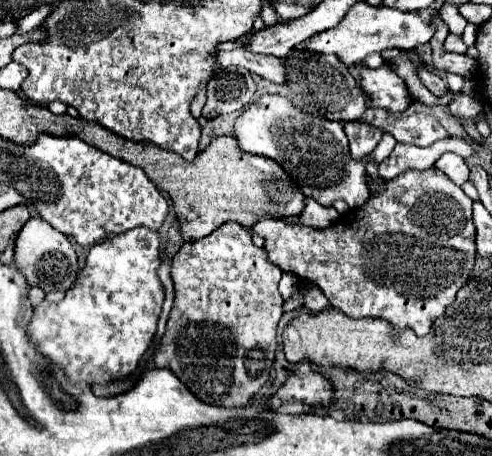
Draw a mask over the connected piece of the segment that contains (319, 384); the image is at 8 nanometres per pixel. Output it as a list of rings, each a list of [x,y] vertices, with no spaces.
[[[300,361],[294,367],[296,371],[270,399],[272,409],[278,409],[284,403],[302,403],[306,407],[326,407],[328,403],[332,403],[330,383],[322,375],[314,373],[312,363]]]

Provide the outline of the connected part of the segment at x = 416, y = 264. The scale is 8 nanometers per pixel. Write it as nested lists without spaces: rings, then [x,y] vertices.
[[[434,167],[426,171],[410,169],[400,173],[386,183],[386,189],[370,195],[360,209],[344,213],[334,225],[320,229],[320,277],[312,255],[316,247],[314,229],[290,225],[280,219],[264,219],[258,221],[256,227],[256,233],[264,237],[264,249],[270,263],[290,275],[296,275],[300,281],[316,285],[328,297],[330,305],[348,317],[376,317],[388,321],[394,327],[394,335],[402,329],[412,329],[418,337],[424,337],[432,323],[454,303],[458,289],[470,279],[476,257],[472,199],[462,191],[462,187],[454,185]]]

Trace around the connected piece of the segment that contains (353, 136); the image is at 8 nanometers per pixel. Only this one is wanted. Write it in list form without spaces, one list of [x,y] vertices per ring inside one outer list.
[[[346,123],[344,131],[348,137],[350,153],[352,153],[352,157],[356,157],[356,161],[362,161],[366,157],[366,153],[372,153],[382,137],[380,129],[366,125],[366,123]]]

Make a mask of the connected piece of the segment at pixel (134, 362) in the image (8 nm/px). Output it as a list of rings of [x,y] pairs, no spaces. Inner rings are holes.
[[[136,227],[128,233],[120,233],[120,237],[110,237],[102,243],[96,243],[86,257],[84,269],[78,273],[76,285],[66,293],[66,297],[60,303],[42,301],[36,307],[28,333],[46,357],[66,371],[70,381],[86,381],[90,385],[110,383],[130,375],[138,367],[142,355],[152,345],[156,323],[166,297],[164,285],[158,277],[160,251],[162,247],[158,233],[152,233],[144,227]]]

